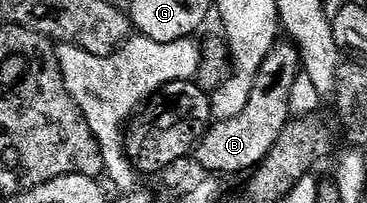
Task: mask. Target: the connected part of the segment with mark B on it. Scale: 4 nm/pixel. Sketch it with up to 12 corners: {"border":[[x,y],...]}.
{"border":[[276,42],[249,105],[212,122],[193,159],[215,177],[254,172],[292,122],[299,49]]}

